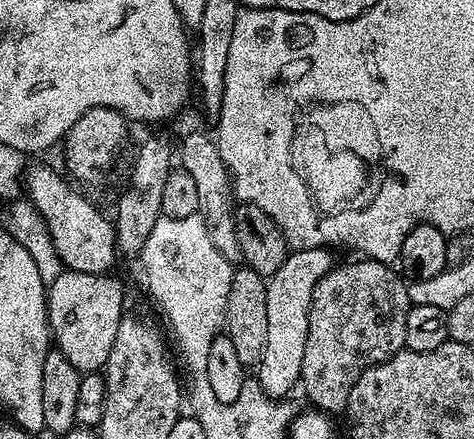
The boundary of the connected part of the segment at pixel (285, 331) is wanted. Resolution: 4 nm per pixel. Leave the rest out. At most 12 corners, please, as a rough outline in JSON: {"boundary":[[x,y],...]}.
{"boundary":[[330,249],[291,250],[266,279],[269,332],[257,385],[300,385],[307,313]]}

